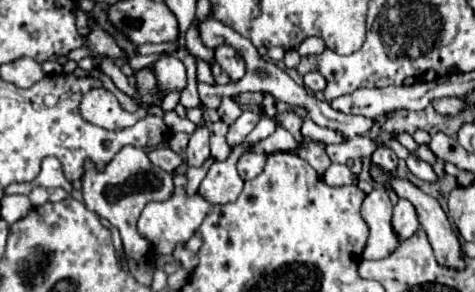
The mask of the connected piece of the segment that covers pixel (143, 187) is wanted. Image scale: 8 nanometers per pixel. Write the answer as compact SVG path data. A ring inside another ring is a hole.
M124 146L112 158L112 162L104 168L104 172L98 172L92 164L88 164L82 186L84 186L82 194L84 194L86 208L96 212L100 218L106 218L112 226L116 226L120 230L126 256L134 258L134 260L146 260L150 256L150 240L140 236L140 232L136 228L136 222L138 222L138 216L140 216L142 208L148 202L168 200L168 196L172 196L172 192L174 192L172 174L156 168L148 160L148 156L142 148Z

